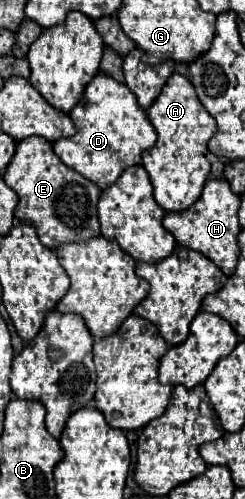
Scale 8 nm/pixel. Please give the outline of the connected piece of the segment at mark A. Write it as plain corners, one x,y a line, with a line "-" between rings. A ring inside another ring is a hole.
174,73
164,85
158,99
148,109
148,119
156,127
158,141
152,149
144,153
142,167
148,171
156,203
164,211
180,213
198,201
202,187
210,173
208,161
208,141
218,131
214,117
198,101
194,85
184,77

